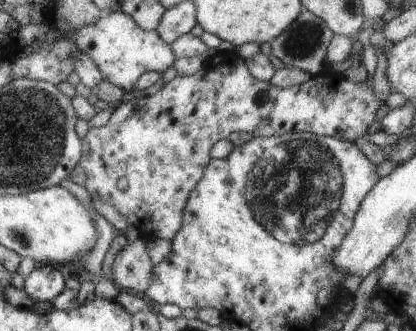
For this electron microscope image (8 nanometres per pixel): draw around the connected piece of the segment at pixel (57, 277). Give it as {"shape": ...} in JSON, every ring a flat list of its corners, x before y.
{"shape":[[49,265,35,267,24,277,25,293,37,302,51,301,64,290,63,275]]}

